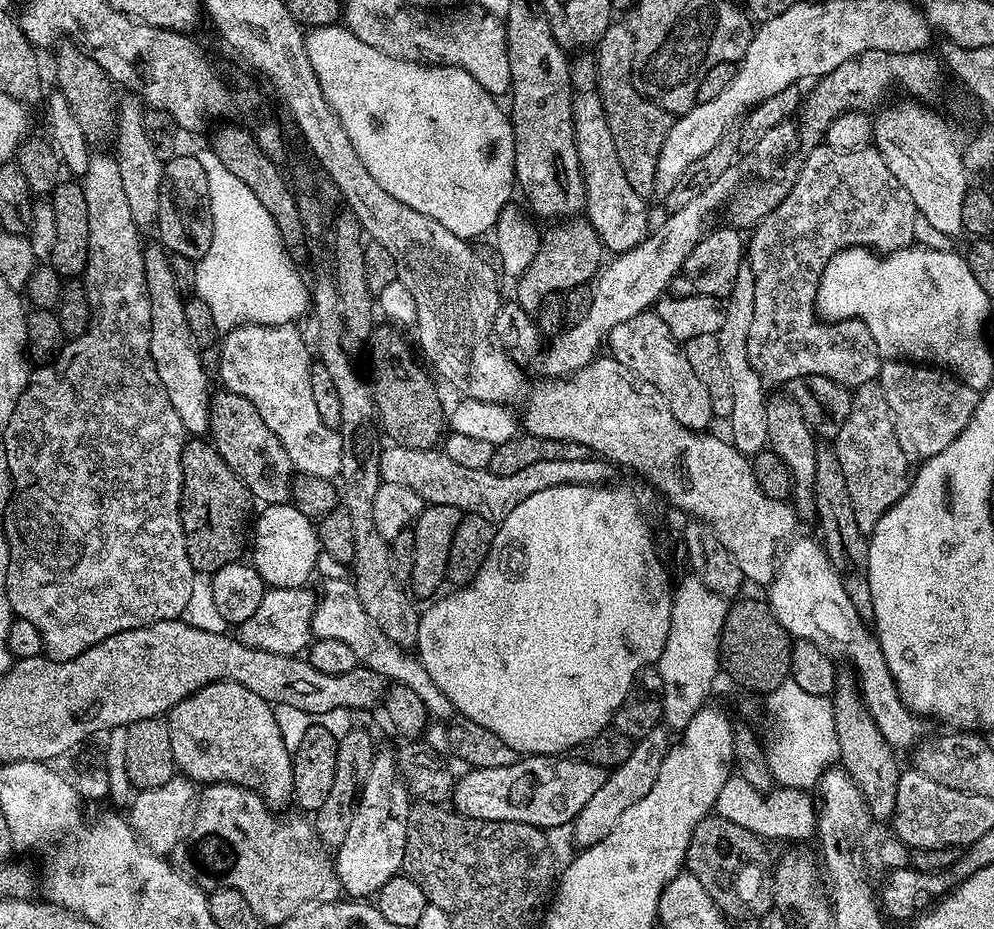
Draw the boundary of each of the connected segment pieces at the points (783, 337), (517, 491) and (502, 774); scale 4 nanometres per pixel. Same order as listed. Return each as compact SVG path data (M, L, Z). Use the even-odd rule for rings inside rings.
M821 142L818 147L811 149L805 156L808 157L805 158L804 165L801 166L800 173L796 176L796 181L794 179L791 181L786 198L782 198L782 202L778 202L778 206L773 212L766 214L762 223L751 229L750 239L746 244L746 256L754 274L754 318L750 321L750 338L746 338L746 354L750 358L750 366L754 366L754 370L765 385L780 384L780 386L784 386L787 385L788 381L799 376L825 376L839 384L846 384L849 389L854 390L859 384L876 380L880 375L882 357L878 346L874 346L874 334L870 334L860 320L829 322L821 318L816 310L815 291L803 292L800 289L800 272L813 271L812 273L819 274L822 270L826 270L830 258L834 258L834 254L838 254L843 248L870 248L880 254L897 252L900 248L907 248L915 241L912 239L916 236L918 213L910 194L906 194L905 187L891 174L886 162L883 161L882 154L876 151L875 147L869 146L862 150L834 150L828 144Z
M388 446L380 454L380 478L385 484L410 486L414 494L418 494L428 504L442 506L458 506L461 514L481 516L493 522L502 522L518 502L526 502L530 494L538 494L538 490L546 490L559 484L602 484L607 485L613 479L613 465L603 458L583 461L547 461L526 466L526 470L518 470L518 474L494 474L487 468L482 470L466 470L466 466L458 466L458 462L450 462L443 451L423 448L401 448Z
M568 754L555 756L529 756L517 758L510 766L490 766L465 771L465 776L455 781L452 790L451 807L470 818L490 822L518 822L535 828L551 830L571 825L577 814L590 802L590 797L602 786L605 769L590 762L582 762Z

